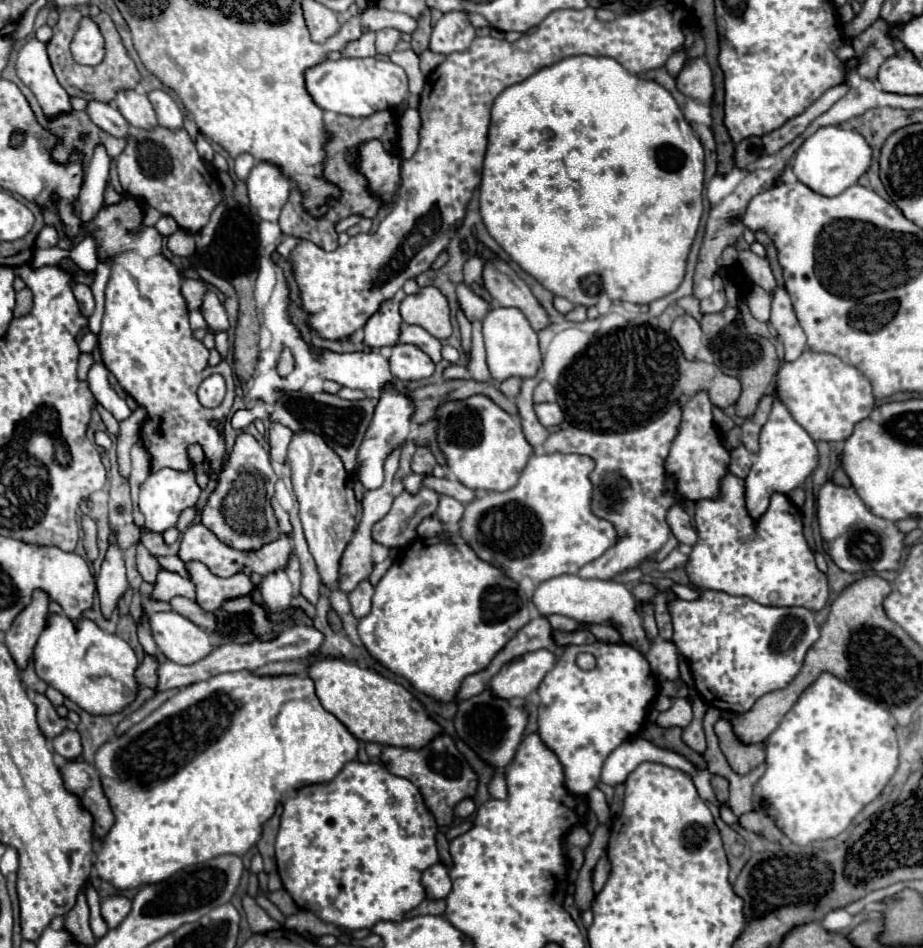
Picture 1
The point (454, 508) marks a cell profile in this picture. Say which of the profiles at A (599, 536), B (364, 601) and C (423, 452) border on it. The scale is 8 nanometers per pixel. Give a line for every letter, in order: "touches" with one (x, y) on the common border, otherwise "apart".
A: touches (463, 514)
B: apart
C: apart

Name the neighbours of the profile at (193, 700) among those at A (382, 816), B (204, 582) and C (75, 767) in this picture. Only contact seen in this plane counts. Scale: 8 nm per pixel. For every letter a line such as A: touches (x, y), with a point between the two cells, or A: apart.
A: touches (317, 782)
B: apart
C: touches (107, 799)

